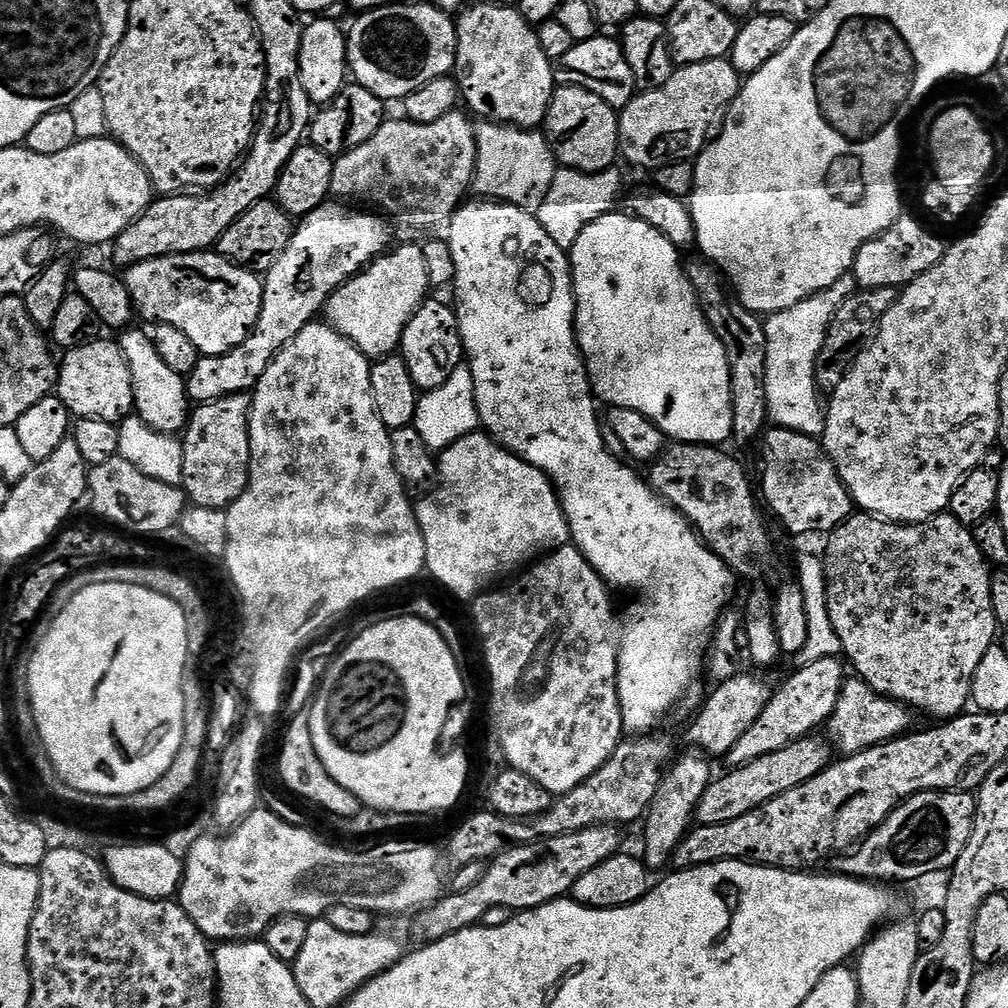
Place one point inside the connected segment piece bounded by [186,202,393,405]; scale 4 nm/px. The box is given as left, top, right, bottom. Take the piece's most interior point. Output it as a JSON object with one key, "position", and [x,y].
{"position":[328,247]}

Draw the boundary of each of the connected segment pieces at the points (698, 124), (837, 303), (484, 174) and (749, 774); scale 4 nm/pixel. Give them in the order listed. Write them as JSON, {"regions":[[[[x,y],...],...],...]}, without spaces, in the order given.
{"regions":[[[[731,59],[711,60],[697,64],[685,64],[673,71],[666,86],[650,88],[632,97],[625,108],[619,109],[620,156],[628,159],[636,168],[655,170],[671,164],[673,160],[695,161],[708,147],[710,141],[720,135],[728,108],[740,95],[742,77],[734,70]]],[[[855,275],[843,276],[834,286],[798,302],[798,306],[790,306],[790,310],[773,312],[764,320],[766,330],[766,402],[768,403],[768,419],[777,428],[789,428],[791,432],[801,432],[813,438],[824,435],[824,417],[826,404],[822,393],[816,386],[816,363],[818,354],[828,337],[830,326],[834,322],[834,314],[842,307],[842,302],[858,291]]],[[[480,122],[475,125],[476,130],[476,173],[472,179],[471,191],[477,192],[477,197],[488,202],[513,204],[522,210],[535,214],[542,206],[542,198],[550,190],[550,182],[554,182],[554,174],[558,167],[556,157],[552,155],[552,147],[543,131],[527,128],[513,128],[508,124],[494,124]]],[[[813,734],[790,742],[790,746],[766,754],[746,766],[725,771],[725,776],[717,775],[706,786],[706,794],[702,794],[698,802],[695,823],[718,826],[722,822],[734,822],[734,818],[742,818],[742,814],[750,814],[750,810],[758,810],[758,806],[778,798],[778,794],[786,794],[786,790],[794,790],[794,786],[802,786],[802,782],[814,778],[833,763],[832,752],[833,745],[823,735]]]]}

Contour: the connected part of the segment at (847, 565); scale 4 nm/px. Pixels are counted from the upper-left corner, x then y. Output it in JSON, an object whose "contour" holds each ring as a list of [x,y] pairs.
{"contour":[[[853,514],[847,520],[843,520],[832,532],[827,533],[826,540],[828,540],[828,545],[825,546],[824,552],[822,551],[822,559],[828,583],[830,623],[834,626],[838,638],[841,639],[843,655],[847,657],[850,664],[850,659],[852,659],[852,664],[856,667],[855,675],[864,680],[878,694],[889,696],[892,700],[897,700],[899,704],[917,713],[918,711],[925,712],[926,715],[936,719],[933,721],[943,722],[961,715],[969,707],[972,698],[974,670],[978,670],[978,662],[982,662],[986,650],[990,650],[997,643],[996,632],[998,633],[994,606],[990,606],[992,572],[978,542],[974,542],[971,531],[951,514],[941,514],[921,524],[893,524],[887,520],[881,520],[879,516]]]}

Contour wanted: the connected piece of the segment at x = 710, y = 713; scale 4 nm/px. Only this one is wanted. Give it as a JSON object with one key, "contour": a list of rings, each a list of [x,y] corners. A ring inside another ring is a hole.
{"contour":[[[736,675],[728,681],[722,681],[715,685],[716,689],[708,696],[708,701],[704,704],[704,709],[696,716],[696,721],[688,728],[688,740],[693,744],[693,749],[703,750],[709,757],[727,757],[730,750],[758,722],[764,707],[768,705],[770,687],[764,680],[759,680],[756,676]]]}

